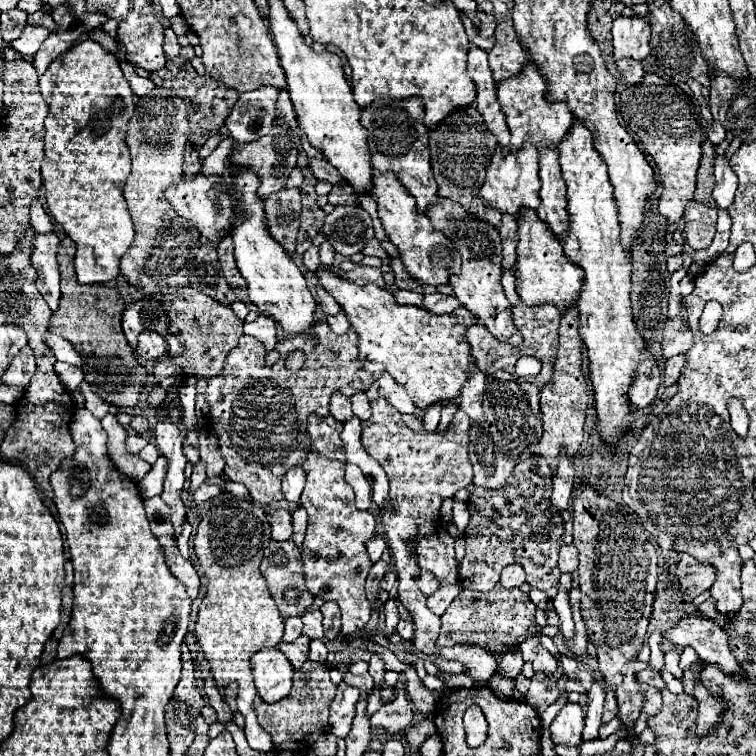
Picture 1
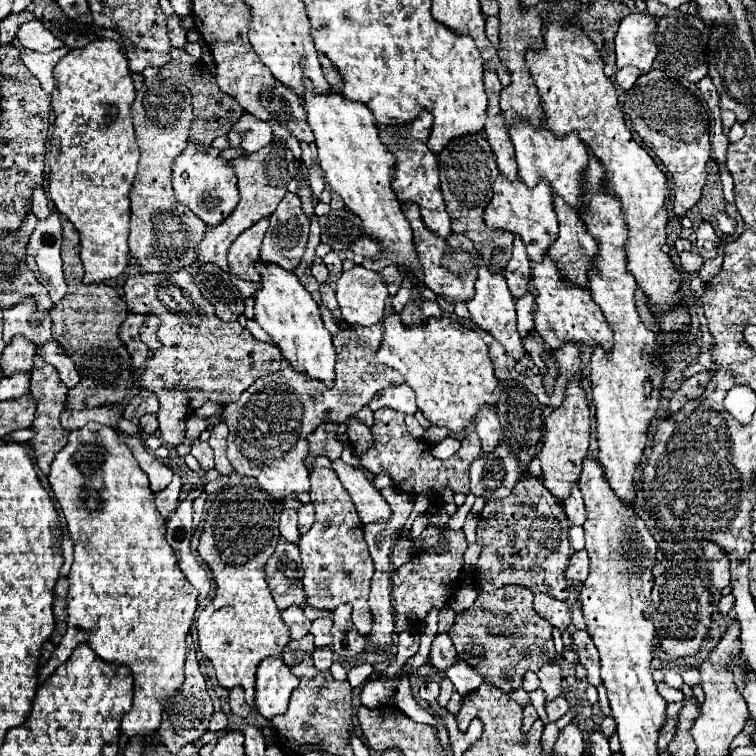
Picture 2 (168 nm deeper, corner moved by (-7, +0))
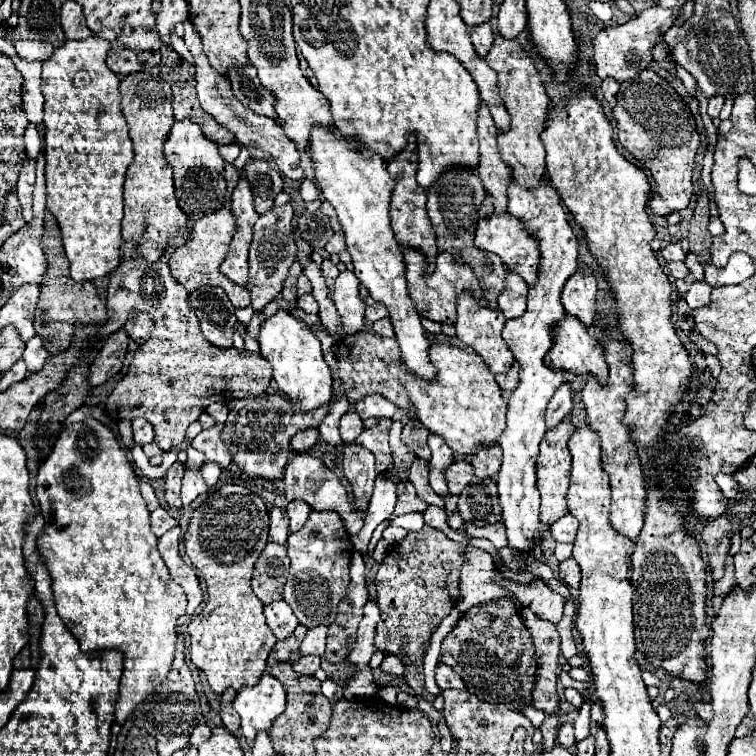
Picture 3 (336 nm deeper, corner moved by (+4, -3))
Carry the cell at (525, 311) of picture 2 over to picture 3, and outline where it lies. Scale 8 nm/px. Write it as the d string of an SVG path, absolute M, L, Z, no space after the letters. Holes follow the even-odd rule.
M514 362L508 374L498 374L498 376L496 376L496 382L498 382L498 386L500 386L504 392L514 392L514 390L516 390L516 384L518 384L518 372L520 372L518 366L520 366L520 364Z

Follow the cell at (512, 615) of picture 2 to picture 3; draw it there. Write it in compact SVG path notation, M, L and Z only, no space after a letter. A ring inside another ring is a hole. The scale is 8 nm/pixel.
M504 596L500 600L494 600L492 604L470 608L470 612L466 612L458 620L458 624L452 628L452 632L444 638L440 660L448 664L450 668L454 668L454 672L464 680L466 690L476 694L480 700L502 702L502 704L510 704L510 702L530 704L530 690L532 690L536 668L538 668L536 650L534 650L532 634L524 626L524 620L520 612L516 610L516 600L512 600L512 596Z

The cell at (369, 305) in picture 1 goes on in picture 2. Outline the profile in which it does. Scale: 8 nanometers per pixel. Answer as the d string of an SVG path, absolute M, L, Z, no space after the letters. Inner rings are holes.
M397 313L387 315L383 325L385 337L375 359L405 377L405 383L417 395L417 407L433 425L461 433L471 425L483 405L497 405L501 395L499 379L493 373L489 347L477 331L449 317L427 319L427 323L407 329Z

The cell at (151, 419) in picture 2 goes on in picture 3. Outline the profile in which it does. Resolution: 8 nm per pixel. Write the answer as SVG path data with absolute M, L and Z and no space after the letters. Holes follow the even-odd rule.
M144 418L132 420L132 430L134 430L134 442L138 444L146 444L154 440L154 428Z

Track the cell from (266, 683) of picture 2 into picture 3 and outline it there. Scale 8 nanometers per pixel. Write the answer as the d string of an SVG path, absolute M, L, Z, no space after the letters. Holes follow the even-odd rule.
M264 672L258 684L240 688L234 710L242 718L242 734L246 740L252 744L260 730L268 732L272 722L284 712L284 706L286 692L270 672Z

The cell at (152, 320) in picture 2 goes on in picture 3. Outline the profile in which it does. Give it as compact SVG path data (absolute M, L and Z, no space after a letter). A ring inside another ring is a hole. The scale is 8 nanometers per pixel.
M140 314L140 316L134 316L126 322L126 332L128 336L140 346L144 344L148 338L150 338L150 332L152 332L152 320L146 316L146 314Z

